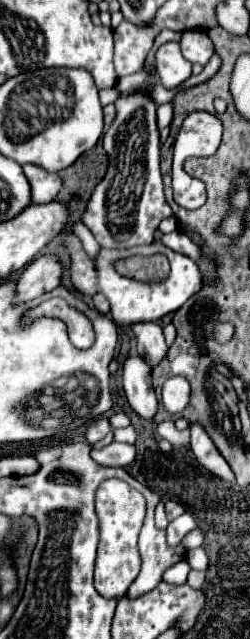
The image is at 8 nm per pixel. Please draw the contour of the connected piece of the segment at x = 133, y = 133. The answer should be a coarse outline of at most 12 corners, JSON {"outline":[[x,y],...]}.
{"outline":[[120,95],[108,171],[82,223],[106,249],[150,245],[174,217],[162,191],[156,103]]}

